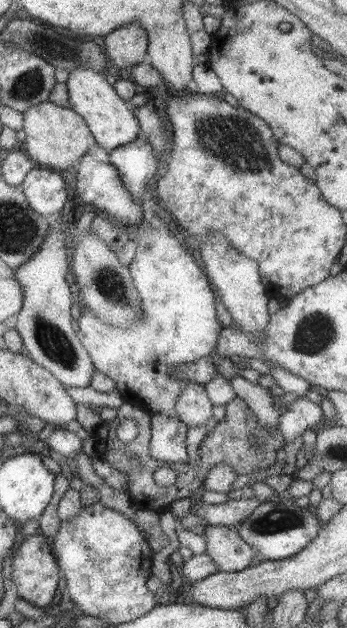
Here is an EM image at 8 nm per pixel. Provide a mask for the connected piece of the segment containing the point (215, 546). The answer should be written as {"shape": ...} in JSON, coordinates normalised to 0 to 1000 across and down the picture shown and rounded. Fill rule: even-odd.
{"shape":[[[599,836],[579,854],[594,863],[591,882],[622,898],[628,909],[692,911],[720,901],[735,879],[697,860],[674,839]]]}

